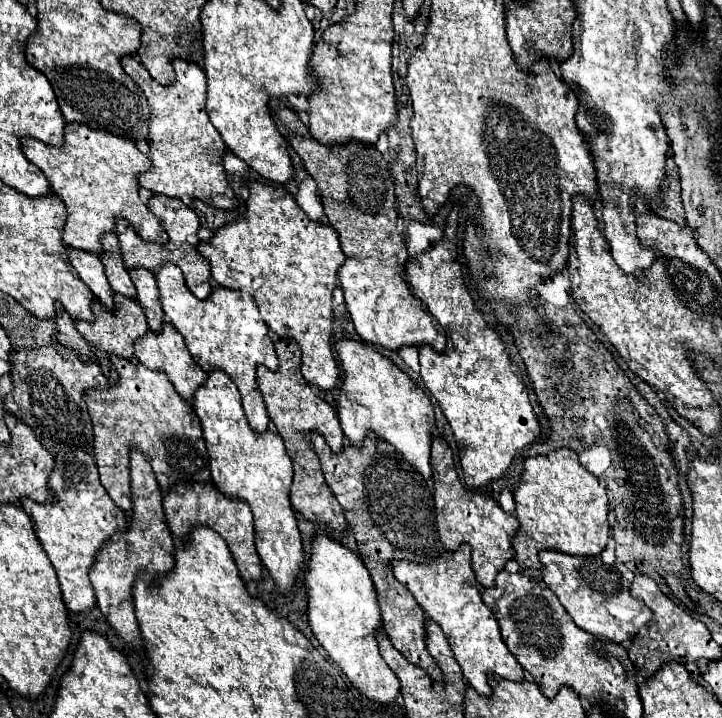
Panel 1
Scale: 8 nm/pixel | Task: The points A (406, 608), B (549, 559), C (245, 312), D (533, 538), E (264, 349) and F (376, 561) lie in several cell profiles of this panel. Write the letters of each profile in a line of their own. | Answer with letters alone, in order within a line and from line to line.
A F
B
C E
D

